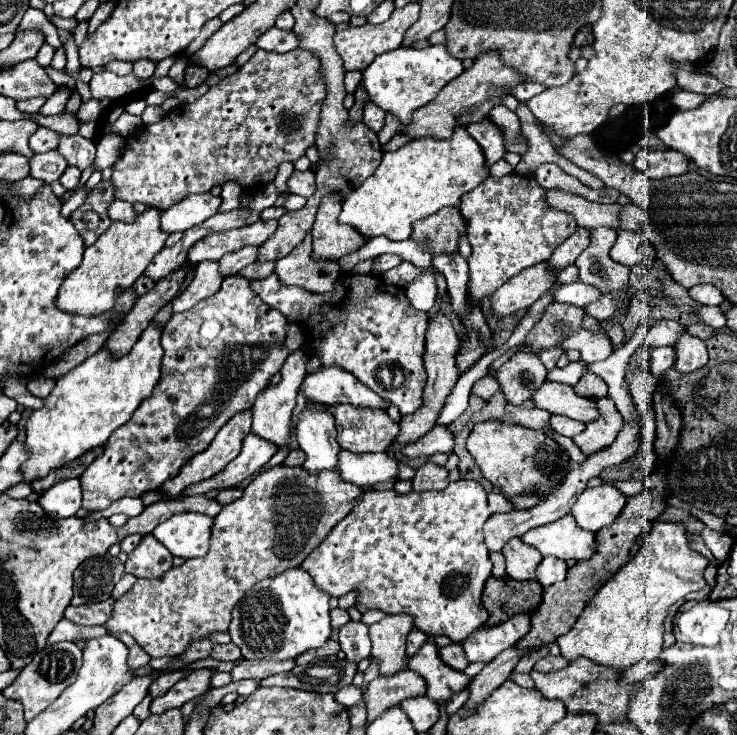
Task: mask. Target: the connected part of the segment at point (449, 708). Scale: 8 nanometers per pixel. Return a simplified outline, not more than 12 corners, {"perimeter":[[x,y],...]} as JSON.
{"perimeter":[[469,690],[447,702],[445,712],[453,716],[467,700]]}

